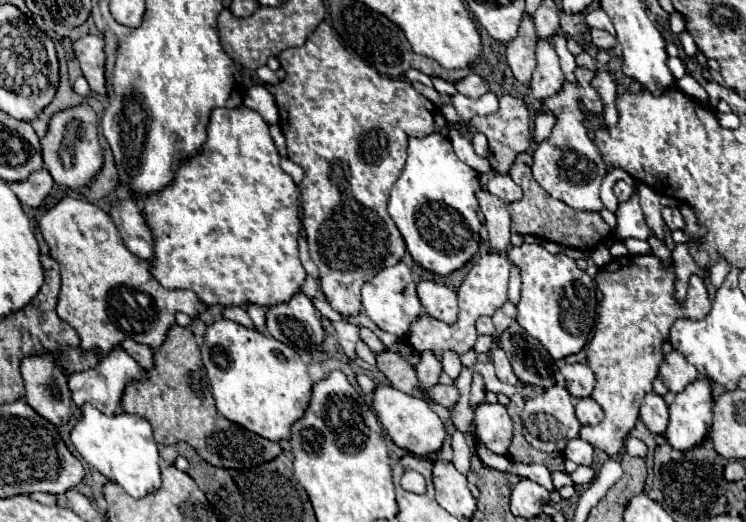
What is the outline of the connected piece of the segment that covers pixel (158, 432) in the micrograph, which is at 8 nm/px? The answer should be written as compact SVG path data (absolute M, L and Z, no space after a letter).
M173 326L169 330L167 340L155 350L155 368L147 374L145 382L131 382L125 388L121 408L127 414L145 418L153 426L157 444L187 442L203 460L217 468L253 468L281 454L277 442L261 438L217 412L199 344L189 328Z

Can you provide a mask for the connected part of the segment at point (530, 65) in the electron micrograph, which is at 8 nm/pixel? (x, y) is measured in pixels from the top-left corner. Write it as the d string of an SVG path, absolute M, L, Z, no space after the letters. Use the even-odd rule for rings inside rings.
M525 14L519 26L519 34L515 40L507 44L507 62L515 74L515 78L521 84L529 84L531 74L535 70L535 44L537 44L537 32L531 16Z

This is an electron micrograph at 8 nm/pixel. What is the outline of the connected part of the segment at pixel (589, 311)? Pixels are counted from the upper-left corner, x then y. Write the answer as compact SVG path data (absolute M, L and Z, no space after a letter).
M521 244L507 252L507 260L519 266L523 290L517 312L519 326L537 338L553 360L577 354L595 324L597 288L587 272L579 270L575 260L565 254L549 254L541 244Z

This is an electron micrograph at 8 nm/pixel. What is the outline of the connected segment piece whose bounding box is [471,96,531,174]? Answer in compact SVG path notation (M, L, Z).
M503 96L499 98L499 110L491 116L475 116L471 120L473 128L477 128L479 132L483 132L489 140L489 152L491 152L491 158L489 164L495 172L499 174L507 174L513 160L517 158L517 154L525 152L531 144L531 130L529 130L529 112L527 112L527 106L523 104L523 100L519 98L513 98L513 96Z

